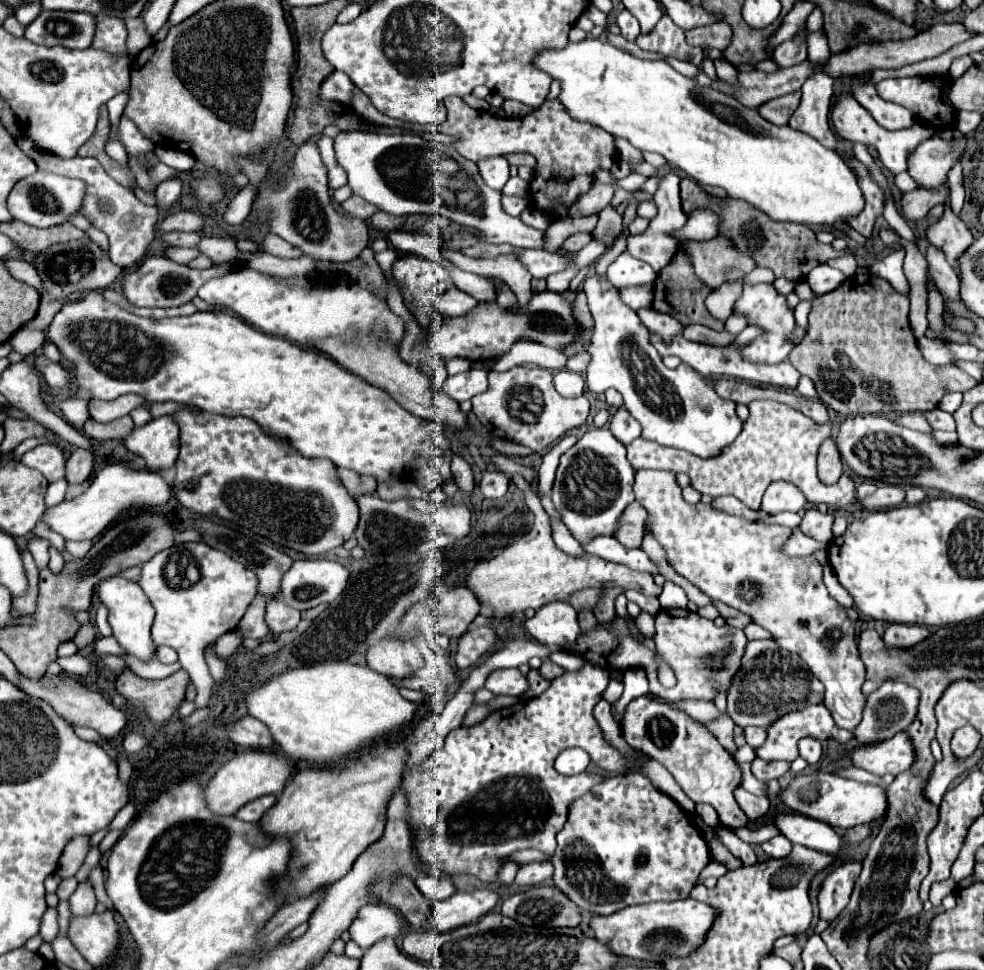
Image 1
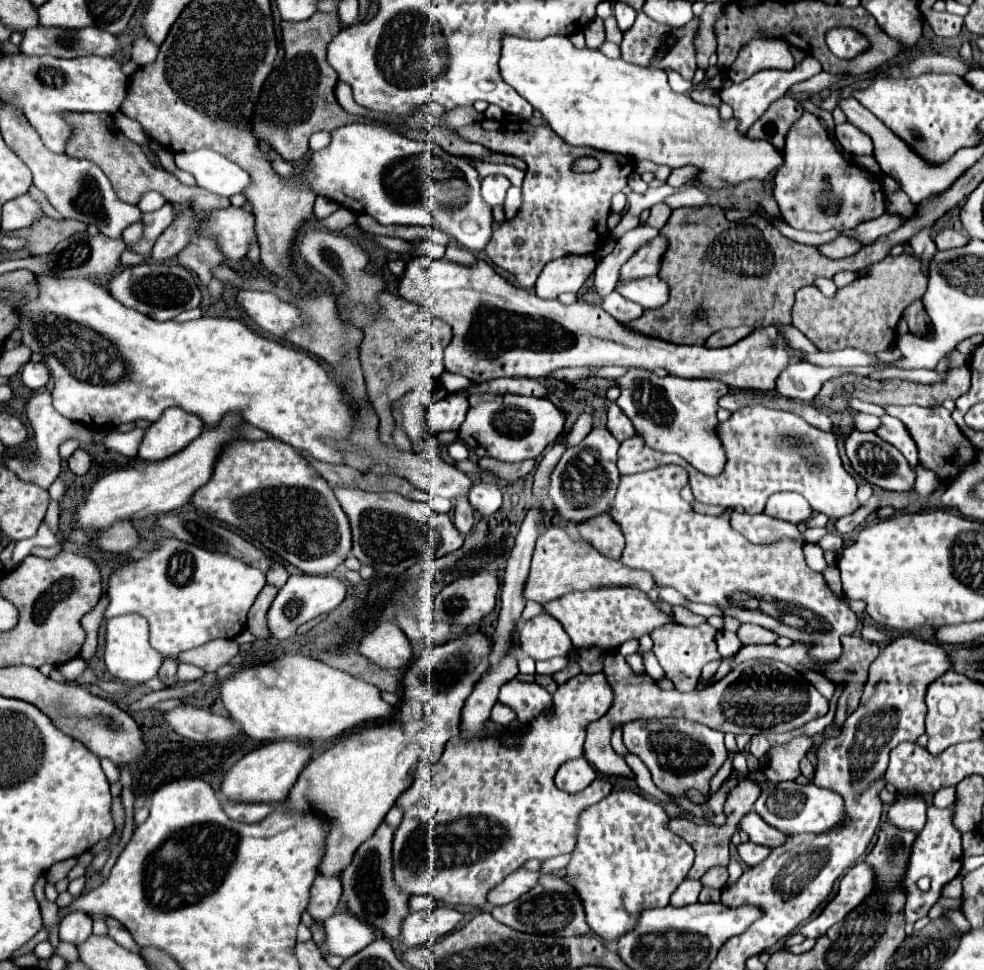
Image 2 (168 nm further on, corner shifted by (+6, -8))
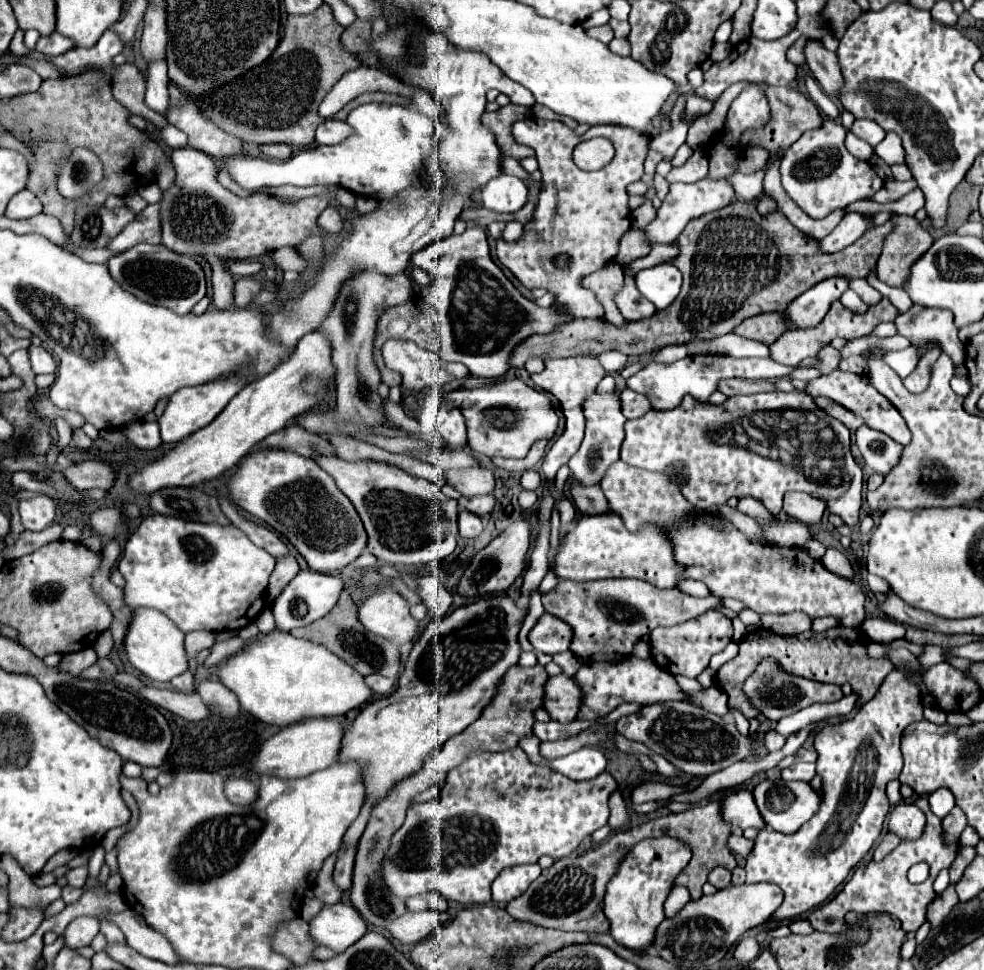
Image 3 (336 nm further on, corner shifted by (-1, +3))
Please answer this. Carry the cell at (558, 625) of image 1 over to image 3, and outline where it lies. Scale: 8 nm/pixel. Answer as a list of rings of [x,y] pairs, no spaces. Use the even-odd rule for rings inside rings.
[[[543,613],[535,623],[535,627],[529,631],[529,643],[533,645],[533,649],[549,655],[567,651],[571,639],[573,639],[571,627],[549,613]]]

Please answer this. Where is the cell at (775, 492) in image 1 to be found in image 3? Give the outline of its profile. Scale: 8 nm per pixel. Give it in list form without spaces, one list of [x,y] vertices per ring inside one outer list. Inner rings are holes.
[[[789,491],[783,497],[783,511],[803,523],[819,523],[825,513],[825,503],[809,493]]]

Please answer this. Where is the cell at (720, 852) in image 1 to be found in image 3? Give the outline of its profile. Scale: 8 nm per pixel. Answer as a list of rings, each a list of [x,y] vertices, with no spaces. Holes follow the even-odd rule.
[[[715,867],[715,869],[709,873],[709,883],[715,885],[717,889],[729,887],[729,883],[731,883],[731,871],[727,871],[725,867]]]

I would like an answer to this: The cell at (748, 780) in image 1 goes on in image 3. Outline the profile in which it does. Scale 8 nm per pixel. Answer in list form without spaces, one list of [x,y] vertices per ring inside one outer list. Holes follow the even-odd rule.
[[[767,779],[753,789],[753,795],[765,823],[775,831],[783,831],[783,833],[795,833],[803,823],[807,823],[819,811],[819,805],[821,805],[821,791],[813,789],[811,783],[807,781],[783,781],[783,779],[769,781]]]

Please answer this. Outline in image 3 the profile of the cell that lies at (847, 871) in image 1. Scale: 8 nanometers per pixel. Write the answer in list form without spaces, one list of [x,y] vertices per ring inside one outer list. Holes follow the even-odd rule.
[[[917,797],[915,805],[927,815],[927,825],[921,833],[919,839],[905,839],[901,841],[883,861],[861,861],[855,869],[851,879],[845,883],[845,887],[823,907],[815,909],[809,913],[809,923],[815,931],[823,931],[827,933],[827,929],[835,929],[835,925],[839,925],[845,917],[845,913],[855,911],[855,913],[871,913],[871,911],[887,911],[891,915],[895,915],[901,923],[903,929],[909,931],[917,931],[923,921],[927,919],[927,905],[933,901],[935,893],[933,893],[933,881],[939,875],[941,869],[949,869],[957,857],[959,851],[959,843],[947,843],[943,837],[943,825],[941,819],[931,811],[927,797]],[[927,861],[931,865],[931,873],[929,879],[921,885],[913,885],[907,879],[907,871],[911,865]]]

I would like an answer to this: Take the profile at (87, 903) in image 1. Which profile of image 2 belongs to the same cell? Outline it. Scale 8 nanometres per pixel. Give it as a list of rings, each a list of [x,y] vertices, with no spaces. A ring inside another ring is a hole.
[[[72,912],[60,922],[60,940],[78,946],[92,934],[92,918],[86,912]]]

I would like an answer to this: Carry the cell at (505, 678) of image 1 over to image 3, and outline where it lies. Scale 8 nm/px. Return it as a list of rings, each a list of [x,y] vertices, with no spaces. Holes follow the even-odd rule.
[[[555,675],[545,681],[543,691],[543,709],[551,715],[551,719],[559,723],[571,723],[581,703],[579,687],[575,687],[575,681],[565,675]]]

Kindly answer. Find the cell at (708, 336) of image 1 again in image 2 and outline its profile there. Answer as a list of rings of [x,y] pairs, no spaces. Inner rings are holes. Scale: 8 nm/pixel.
[[[738,326],[738,328],[724,328],[716,334],[712,334],[706,342],[708,348],[724,348],[724,346],[732,346],[734,342],[746,338],[754,328],[752,326]]]

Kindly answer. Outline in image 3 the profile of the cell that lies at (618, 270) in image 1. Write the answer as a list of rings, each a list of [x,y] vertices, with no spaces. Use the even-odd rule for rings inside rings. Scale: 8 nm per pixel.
[[[661,263],[639,271],[635,283],[645,299],[649,299],[657,309],[663,309],[669,307],[681,291],[681,271],[675,265]]]

